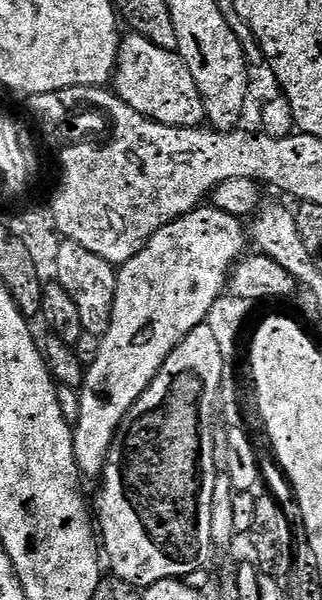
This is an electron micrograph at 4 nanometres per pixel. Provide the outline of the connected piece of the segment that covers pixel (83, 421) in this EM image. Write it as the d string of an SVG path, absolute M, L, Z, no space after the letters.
M202 204L196 210L192 210L189 214L184 214L179 220L175 220L171 224L167 224L155 232L151 236L151 240L138 252L131 260L120 263L117 273L117 291L114 296L114 306L111 312L110 328L104 337L100 339L98 348L98 356L94 362L87 366L85 372L85 382L79 387L81 394L81 403L77 406L77 422L73 426L73 447L77 456L77 468L81 471L86 479L97 478L105 470L105 461L109 458L109 449L113 446L113 437L118 437L119 431L122 429L125 417L129 414L132 406L140 403L143 392L153 383L153 378L161 371L167 359L171 356L171 352L187 337L189 333L202 325L206 321L208 313L211 312L212 305L215 304L217 298L222 297L226 293L227 283L230 281L230 275L233 268L237 265L239 259L246 253L245 240L247 244L247 226L240 217L229 215L225 211L221 211L212 204Z

